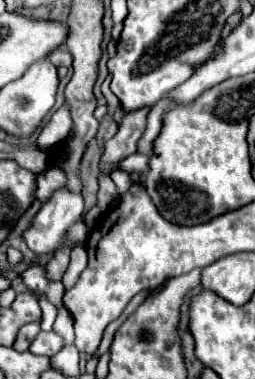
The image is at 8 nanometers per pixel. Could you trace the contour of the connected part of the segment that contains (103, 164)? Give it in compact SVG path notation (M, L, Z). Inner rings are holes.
M149 108L135 110L127 116L123 116L119 124L119 132L105 142L105 150L99 162L99 172L101 174L113 174L119 170L119 162L125 160L129 154L135 154L137 150L137 140L141 138L145 130Z

